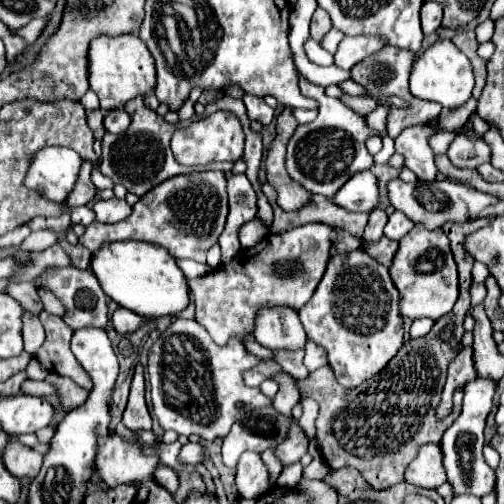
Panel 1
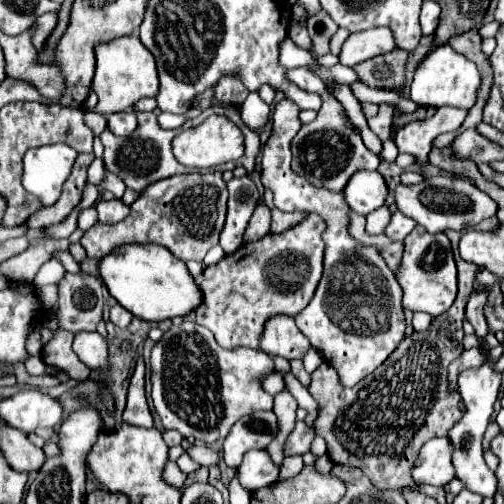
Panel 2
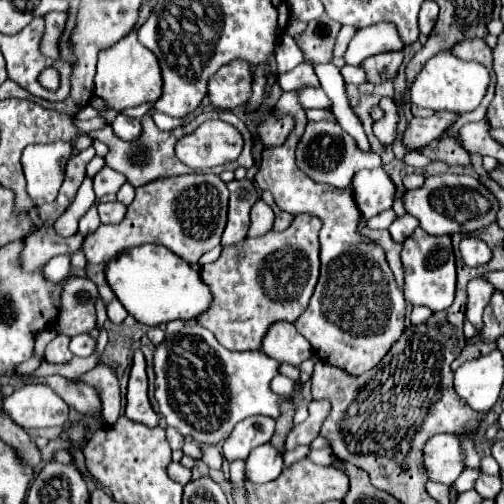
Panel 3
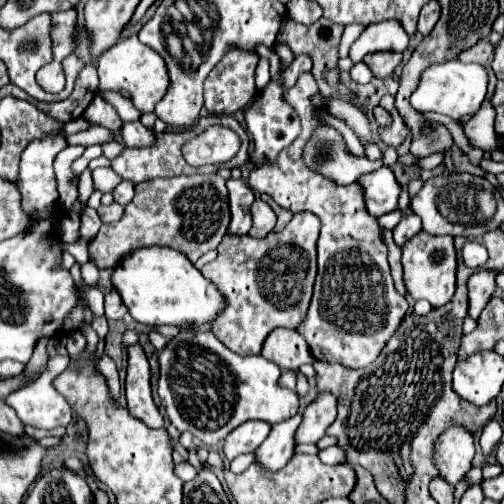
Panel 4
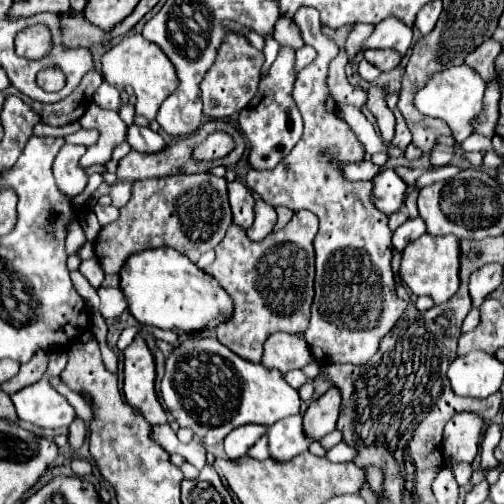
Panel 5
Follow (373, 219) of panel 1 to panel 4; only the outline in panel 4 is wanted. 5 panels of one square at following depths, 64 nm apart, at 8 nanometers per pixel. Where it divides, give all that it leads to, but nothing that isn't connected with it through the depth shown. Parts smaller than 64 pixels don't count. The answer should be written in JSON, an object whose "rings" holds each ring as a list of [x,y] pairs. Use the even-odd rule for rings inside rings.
{"rings":[[[388,212],[388,214],[384,214],[384,216],[380,216],[378,220],[380,220],[380,226],[382,228],[386,228],[386,230],[392,230],[400,220],[404,218],[404,212]]]}

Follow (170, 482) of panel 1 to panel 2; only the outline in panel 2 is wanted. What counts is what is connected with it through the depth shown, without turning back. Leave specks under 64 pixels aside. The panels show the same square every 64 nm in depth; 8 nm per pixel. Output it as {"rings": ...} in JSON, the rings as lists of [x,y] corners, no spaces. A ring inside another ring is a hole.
{"rings":[[[168,462],[166,464],[166,468],[164,468],[164,476],[172,482],[172,486],[176,486],[176,488],[182,488],[184,486],[184,482],[186,482],[186,478],[188,478],[188,474],[186,472],[182,472],[180,468],[178,468],[178,464],[176,462]]]}

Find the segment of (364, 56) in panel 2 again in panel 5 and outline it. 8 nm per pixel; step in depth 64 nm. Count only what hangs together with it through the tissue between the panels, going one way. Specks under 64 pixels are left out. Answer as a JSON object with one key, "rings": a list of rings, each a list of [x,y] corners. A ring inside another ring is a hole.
{"rings":[[[388,18],[388,20],[382,20],[380,24],[376,24],[372,36],[364,44],[364,50],[394,48],[396,52],[400,52],[404,56],[406,50],[410,48],[410,44],[412,44],[412,28],[406,26],[398,18]]]}

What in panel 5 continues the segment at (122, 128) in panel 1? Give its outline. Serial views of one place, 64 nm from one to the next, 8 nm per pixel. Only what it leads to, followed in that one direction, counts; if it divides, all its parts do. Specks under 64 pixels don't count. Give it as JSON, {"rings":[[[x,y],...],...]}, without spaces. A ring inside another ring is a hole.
{"rings":[[[136,124],[128,126],[128,144],[132,146],[132,150],[146,154],[156,154],[166,148],[166,142],[158,132],[152,132],[150,128],[140,128]]]}

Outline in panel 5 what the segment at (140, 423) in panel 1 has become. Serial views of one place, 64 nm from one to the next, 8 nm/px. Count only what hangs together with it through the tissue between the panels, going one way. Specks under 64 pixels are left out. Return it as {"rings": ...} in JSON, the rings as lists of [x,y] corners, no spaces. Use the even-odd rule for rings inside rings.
{"rings":[[[138,334],[124,350],[124,398],[130,406],[140,408],[150,424],[164,424],[168,422],[168,414],[158,402],[154,380],[154,356],[144,338]]]}

